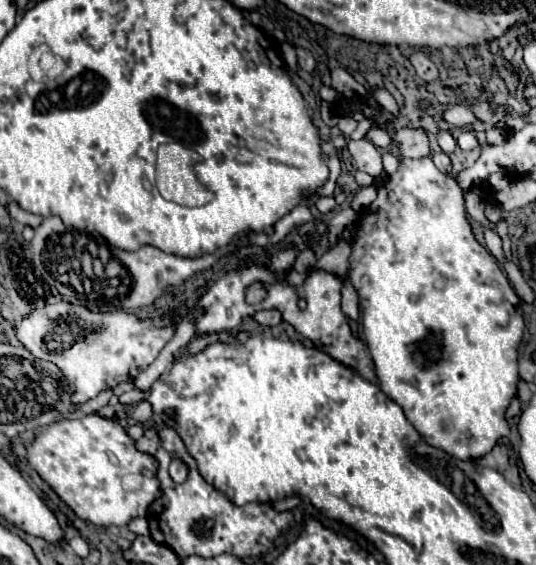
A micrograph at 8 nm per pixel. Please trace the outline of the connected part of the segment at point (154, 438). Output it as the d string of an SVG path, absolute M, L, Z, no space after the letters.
M146 429L144 435L142 435L142 439L138 441L138 449L144 451L144 453L154 455L154 453L158 451L160 443L162 443L162 441L160 441L160 437L158 437L158 431L156 431L156 429Z

